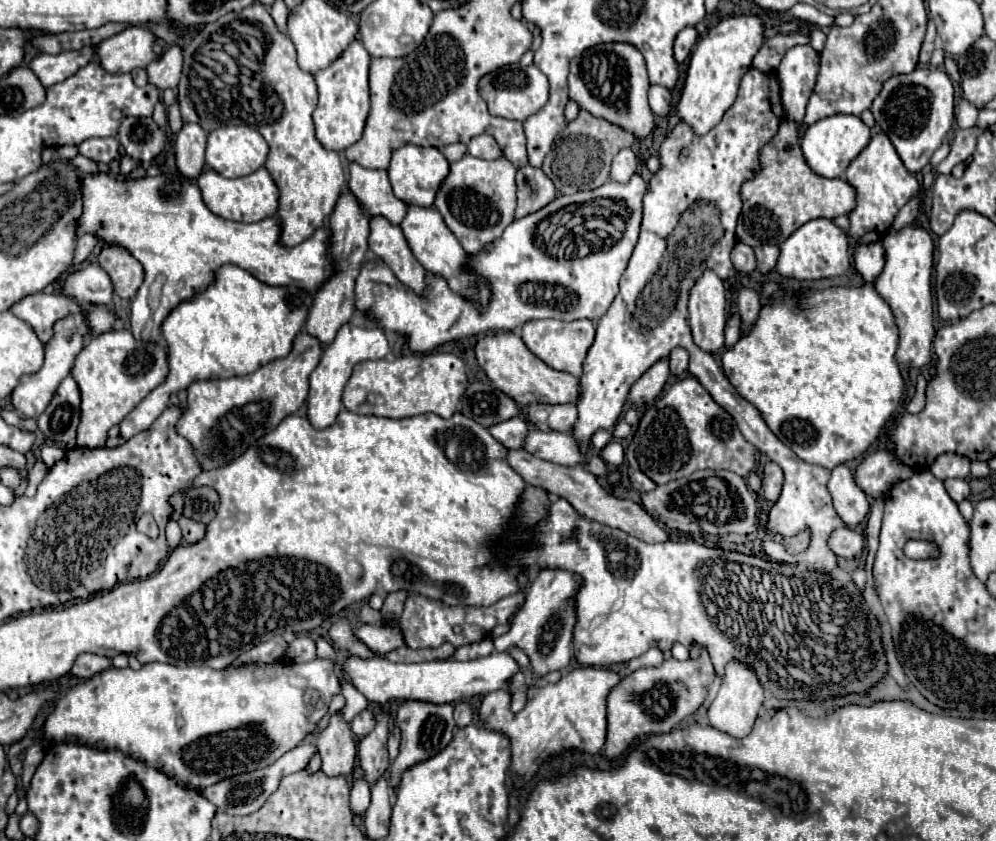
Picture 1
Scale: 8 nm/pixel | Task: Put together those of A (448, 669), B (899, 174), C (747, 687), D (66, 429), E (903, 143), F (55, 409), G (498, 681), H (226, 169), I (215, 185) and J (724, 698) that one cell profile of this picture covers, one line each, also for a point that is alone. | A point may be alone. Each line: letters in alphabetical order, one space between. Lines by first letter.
A G
B
C J
D F
E
H
I

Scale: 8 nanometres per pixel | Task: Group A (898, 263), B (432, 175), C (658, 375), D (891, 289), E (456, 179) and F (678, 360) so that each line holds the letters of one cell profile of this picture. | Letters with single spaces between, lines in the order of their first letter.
A D
B
C
E
F

